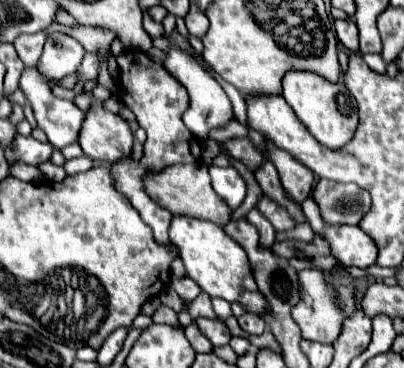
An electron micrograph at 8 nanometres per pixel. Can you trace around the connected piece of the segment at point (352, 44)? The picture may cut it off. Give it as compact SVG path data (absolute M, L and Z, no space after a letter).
M334 20L334 28L338 34L338 40L350 50L358 52L358 28L352 20Z

